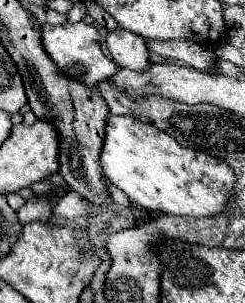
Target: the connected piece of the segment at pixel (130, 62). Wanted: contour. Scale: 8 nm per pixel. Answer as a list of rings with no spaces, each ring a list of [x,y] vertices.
[[[125,28],[109,30],[107,48],[121,68],[143,72],[149,66],[149,50],[145,46],[145,38],[137,36],[135,32],[129,32]]]

